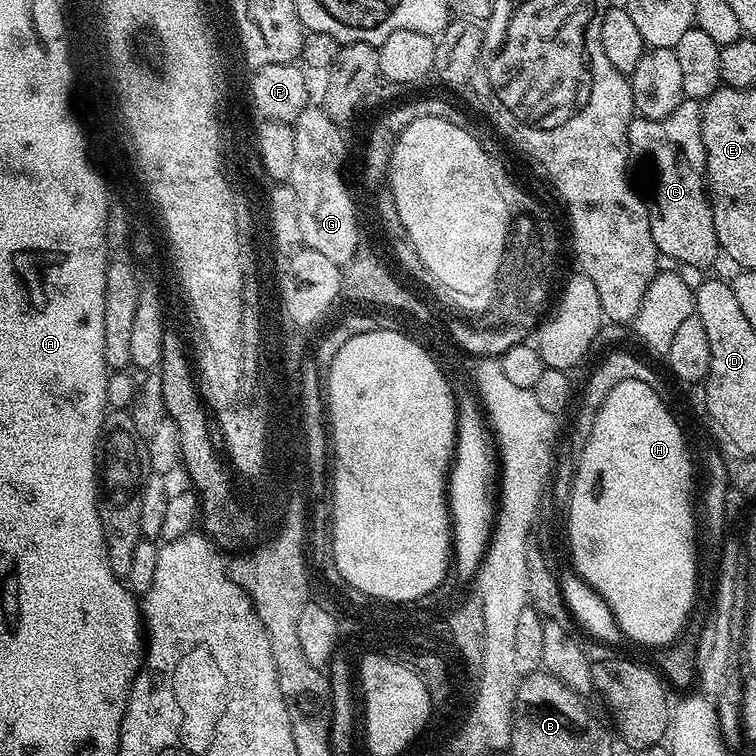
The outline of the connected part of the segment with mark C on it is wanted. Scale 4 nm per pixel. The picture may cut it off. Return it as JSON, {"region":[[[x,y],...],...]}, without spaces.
{"region":[[[685,98],[666,118],[634,118],[628,127],[630,176],[648,205],[650,234],[656,251],[661,257],[669,256],[688,268],[708,268],[722,256],[706,187],[708,163],[700,129],[700,109],[697,101]]]}

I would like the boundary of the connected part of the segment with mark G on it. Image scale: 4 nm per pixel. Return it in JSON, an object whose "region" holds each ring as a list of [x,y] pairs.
{"region":[[[310,106],[293,123],[294,157],[288,182],[298,196],[298,230],[303,245],[325,255],[336,265],[351,263],[360,244],[356,206],[341,174],[346,144],[337,121]]]}

